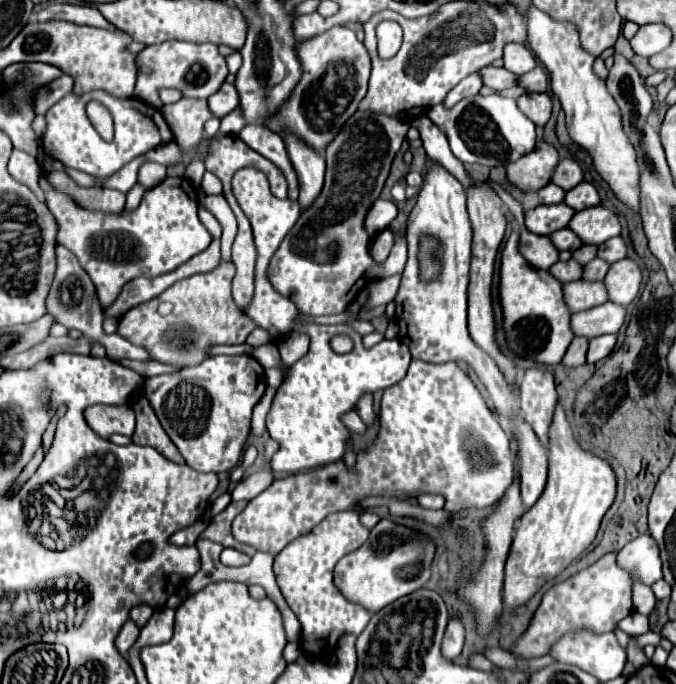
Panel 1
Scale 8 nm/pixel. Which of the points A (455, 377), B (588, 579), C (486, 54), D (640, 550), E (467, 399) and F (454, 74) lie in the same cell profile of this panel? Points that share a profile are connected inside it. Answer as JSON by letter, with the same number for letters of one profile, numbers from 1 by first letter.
{"A":1,"B":2,"C":3,"D":4,"E":1,"F":3}

